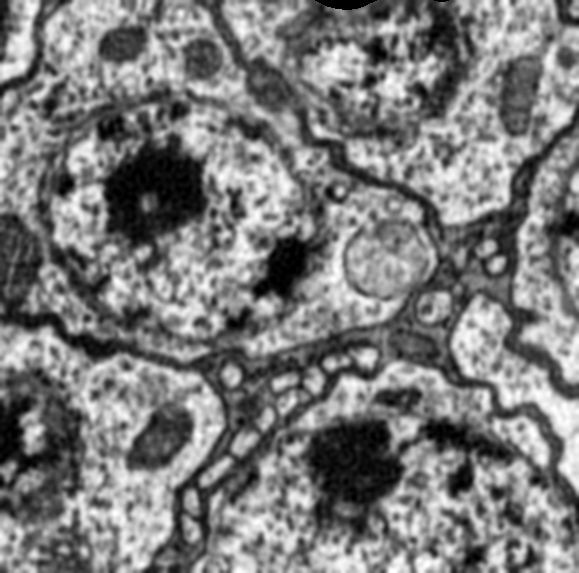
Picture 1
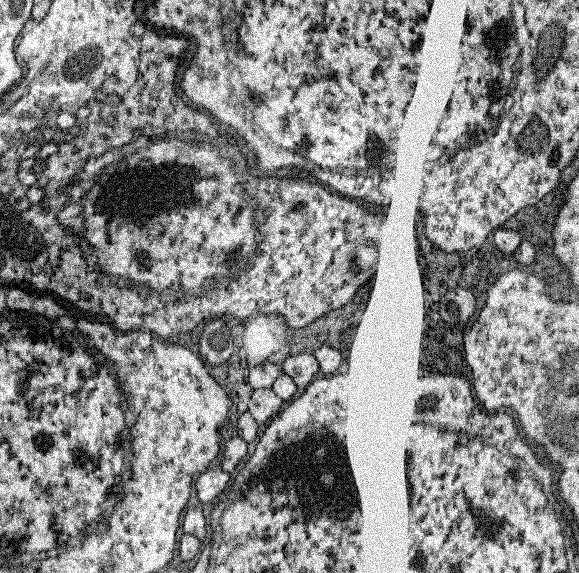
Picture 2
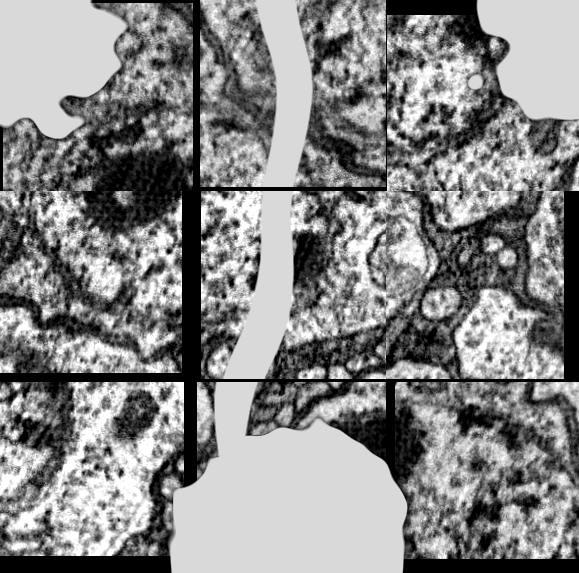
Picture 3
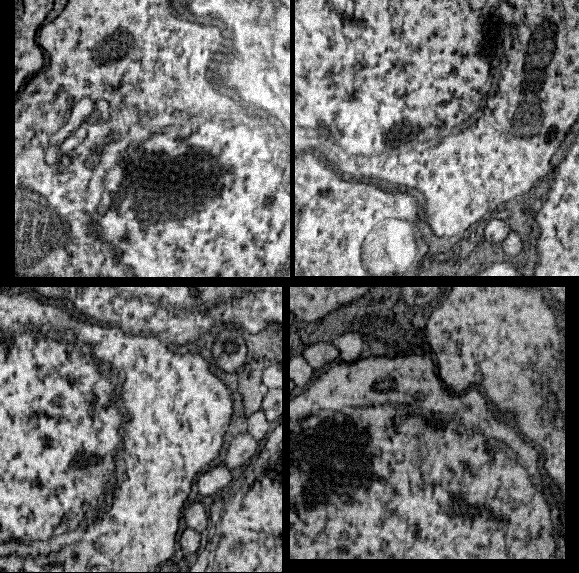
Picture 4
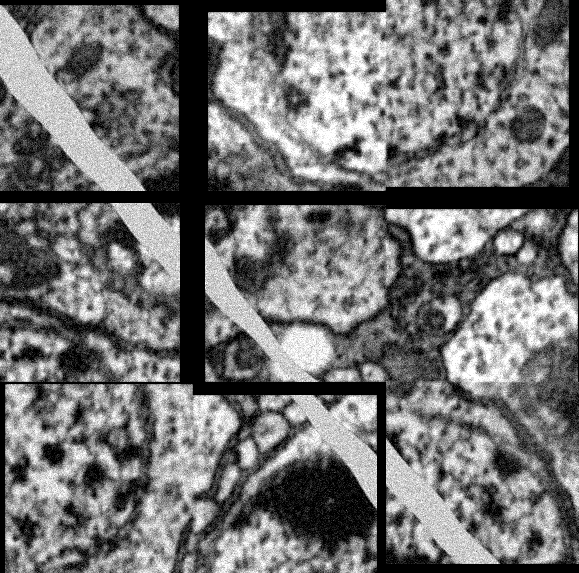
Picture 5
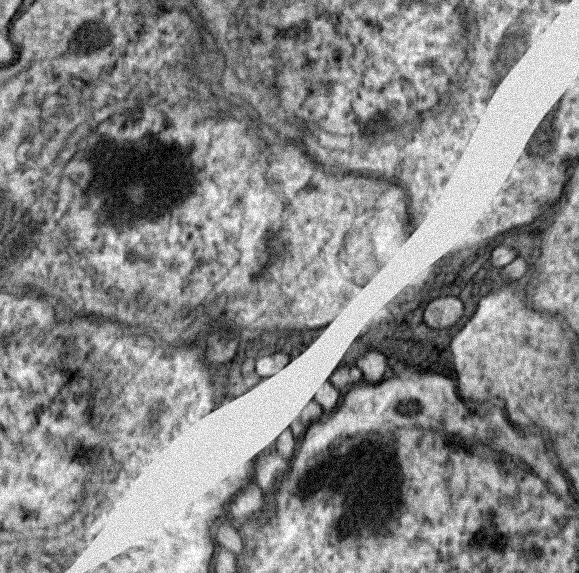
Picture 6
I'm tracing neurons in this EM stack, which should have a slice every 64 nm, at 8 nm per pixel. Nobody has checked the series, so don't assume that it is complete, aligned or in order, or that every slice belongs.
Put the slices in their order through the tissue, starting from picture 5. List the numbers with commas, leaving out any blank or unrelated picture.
5, 2, 4, 6, 3, 1

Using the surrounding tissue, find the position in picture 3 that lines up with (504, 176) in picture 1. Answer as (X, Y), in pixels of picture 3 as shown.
(525, 190)

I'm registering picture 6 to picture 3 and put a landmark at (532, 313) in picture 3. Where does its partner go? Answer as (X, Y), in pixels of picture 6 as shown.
(528, 323)

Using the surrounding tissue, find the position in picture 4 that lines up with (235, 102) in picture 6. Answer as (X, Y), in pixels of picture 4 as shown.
(266, 107)

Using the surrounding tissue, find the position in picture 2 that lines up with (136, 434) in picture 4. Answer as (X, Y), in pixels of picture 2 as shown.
(129, 434)

